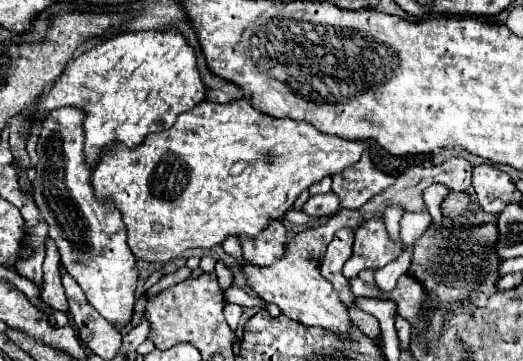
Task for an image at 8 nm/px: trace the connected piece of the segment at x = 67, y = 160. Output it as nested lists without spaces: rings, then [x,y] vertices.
[[[62,107],[52,111],[38,135],[36,153],[40,157],[36,177],[32,181],[32,195],[42,219],[48,223],[48,237],[60,251],[64,269],[82,287],[88,303],[114,327],[122,327],[134,313],[134,291],[138,283],[136,257],[126,243],[126,227],[112,205],[94,201],[90,183],[92,171],[84,165],[84,113],[80,109]]]

